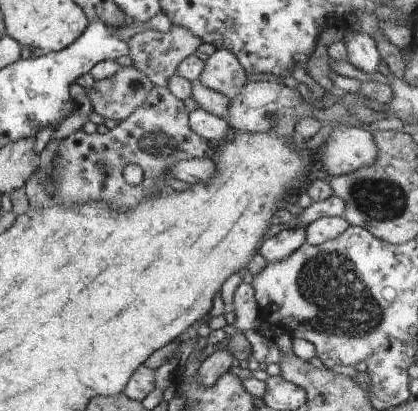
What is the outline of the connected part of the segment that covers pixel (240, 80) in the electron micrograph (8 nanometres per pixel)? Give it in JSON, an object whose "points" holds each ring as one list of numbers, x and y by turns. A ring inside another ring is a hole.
{"points":[[227,49,216,51,204,62,200,77,203,86,234,99,248,83,247,73,237,57]]}

